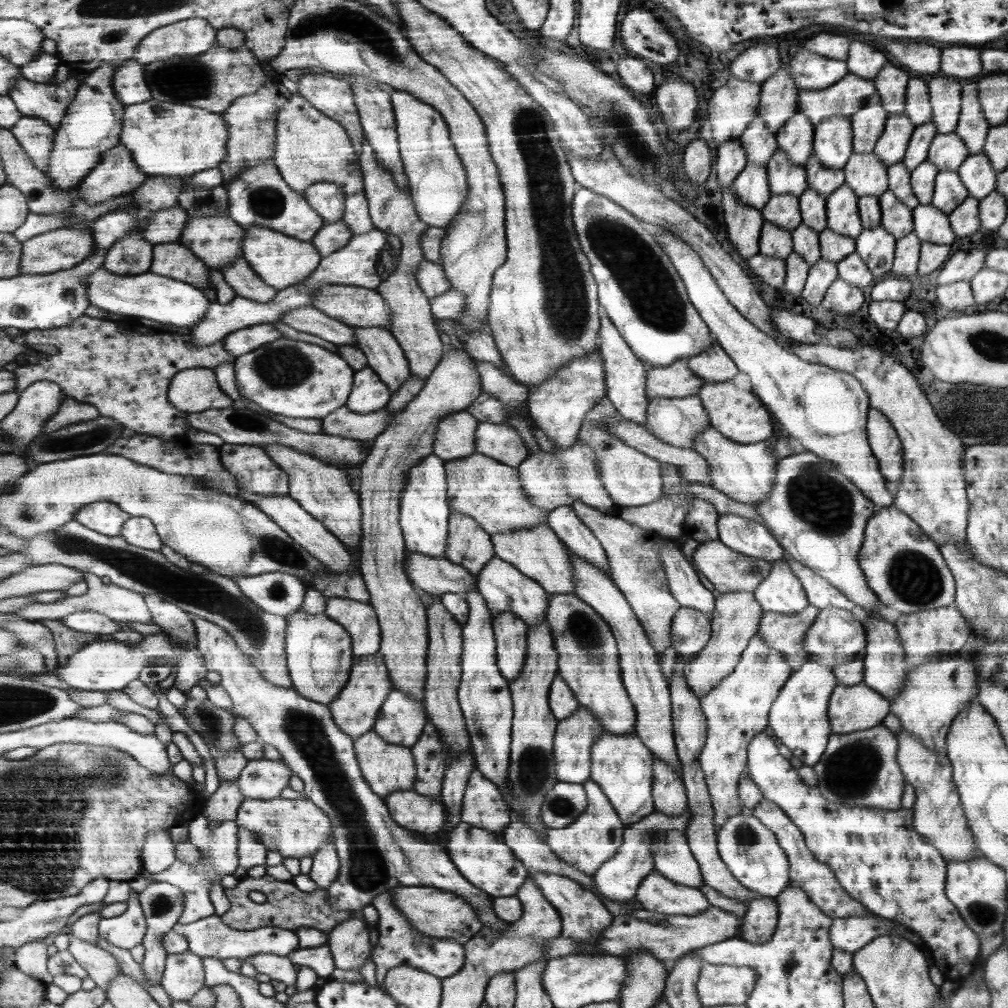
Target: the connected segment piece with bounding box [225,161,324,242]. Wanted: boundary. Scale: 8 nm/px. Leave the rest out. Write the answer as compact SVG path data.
M273 161L248 168L244 174L230 181L225 189L229 206L227 214L243 227L266 227L308 242L324 224L323 217L309 204L305 195L287 185Z

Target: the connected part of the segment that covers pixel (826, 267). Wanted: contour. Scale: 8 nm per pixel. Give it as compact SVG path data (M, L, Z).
M821 258L809 267L809 273L800 295L810 304L818 306L830 284L838 277L837 263Z

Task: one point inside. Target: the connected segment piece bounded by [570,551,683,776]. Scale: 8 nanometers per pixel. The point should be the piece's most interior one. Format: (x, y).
(648, 687)

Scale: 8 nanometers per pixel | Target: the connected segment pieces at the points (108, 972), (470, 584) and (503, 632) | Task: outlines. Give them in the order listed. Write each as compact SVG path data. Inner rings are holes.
M71 931L68 936L68 952L86 969L87 976L94 980L96 986L107 993L117 974L122 971L118 960L104 948L76 938Z
M408 553L406 569L410 580L429 596L451 592L466 594L472 589L478 590L478 575L445 556Z
M510 613L499 614L491 623L499 671L508 682L514 681L528 657L528 624Z

